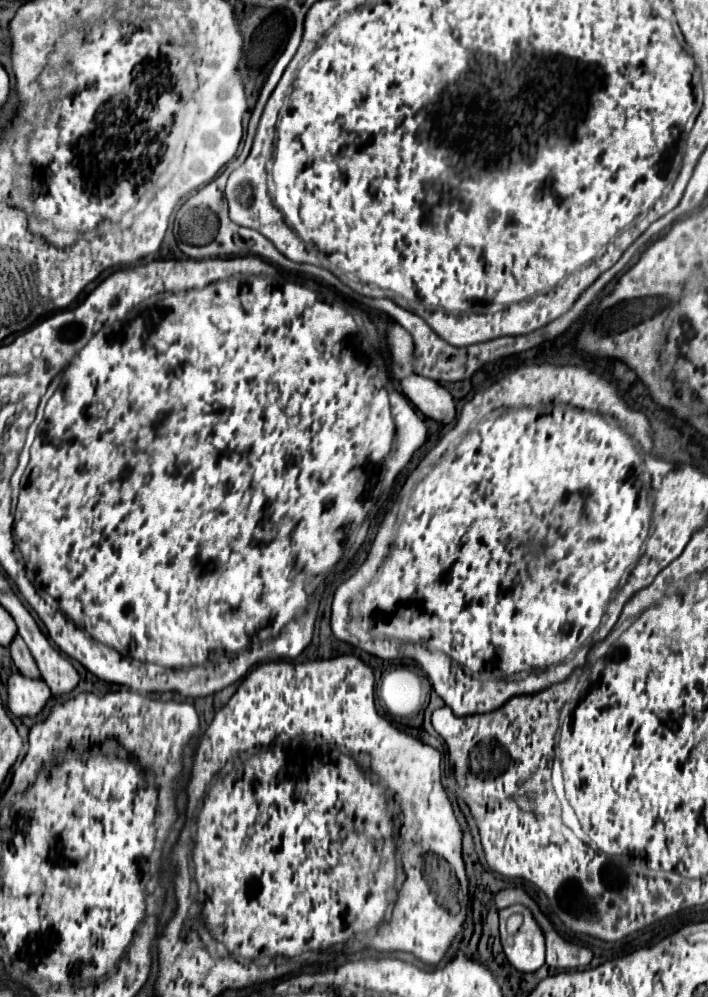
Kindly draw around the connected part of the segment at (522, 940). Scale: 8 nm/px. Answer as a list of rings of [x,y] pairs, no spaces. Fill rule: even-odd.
[[[514,904],[508,906],[504,910],[500,910],[500,938],[502,938],[502,950],[508,958],[508,962],[520,970],[520,972],[534,972],[544,964],[544,934],[538,926],[538,922],[534,920],[532,912],[522,906],[522,904]],[[518,912],[524,916],[524,922],[520,926],[520,930],[514,934],[512,944],[506,942],[506,918]]]

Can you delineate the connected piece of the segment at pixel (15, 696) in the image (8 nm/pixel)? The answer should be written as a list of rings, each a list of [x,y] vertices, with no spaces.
[[[22,674],[8,680],[8,708],[14,716],[36,716],[42,712],[52,692],[42,680],[32,680]]]

